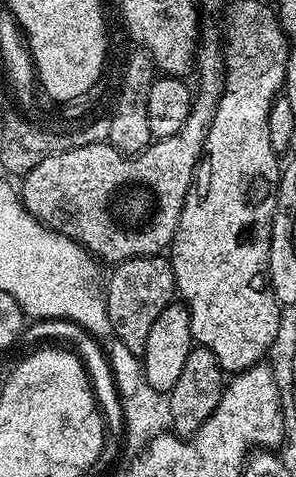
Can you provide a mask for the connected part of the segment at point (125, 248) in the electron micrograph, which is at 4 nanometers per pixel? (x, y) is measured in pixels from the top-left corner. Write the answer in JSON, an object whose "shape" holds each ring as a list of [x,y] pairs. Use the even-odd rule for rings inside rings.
{"shape":[[[209,36],[200,41],[195,57],[195,68],[197,72],[197,88],[195,84],[195,99],[189,105],[189,117],[187,122],[175,134],[171,134],[171,138],[163,138],[162,140],[154,140],[149,147],[137,153],[135,156],[125,157],[119,150],[115,150],[109,143],[92,144],[91,146],[79,146],[77,149],[69,149],[66,152],[60,152],[57,155],[44,157],[41,162],[34,169],[30,170],[19,184],[19,195],[25,204],[25,208],[31,215],[36,216],[42,224],[48,228],[54,228],[56,232],[61,232],[63,235],[70,237],[72,240],[77,241],[78,244],[83,244],[86,249],[100,261],[111,262],[110,264],[118,264],[124,260],[132,260],[135,257],[141,256],[155,256],[164,253],[166,249],[172,245],[173,235],[179,226],[179,214],[185,205],[185,199],[189,193],[190,188],[193,187],[193,175],[197,173],[197,164],[201,160],[201,152],[205,149],[205,139],[207,138],[207,130],[211,126],[211,122],[215,118],[215,110],[217,103],[221,97],[221,92],[225,88],[225,73],[223,71],[223,48],[213,36]],[[125,188],[125,192],[129,197],[125,202],[115,202],[113,199],[120,194]]]}

